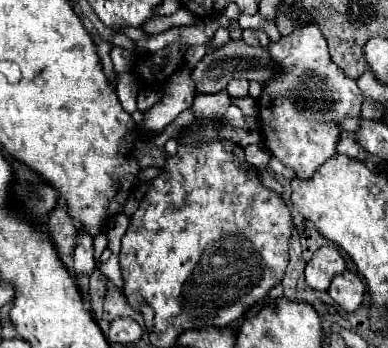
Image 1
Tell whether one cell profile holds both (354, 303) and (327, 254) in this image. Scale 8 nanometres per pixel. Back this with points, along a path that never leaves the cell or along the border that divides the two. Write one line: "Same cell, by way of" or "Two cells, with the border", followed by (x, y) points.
Two cells, with the border (326, 294), (328, 292), (332, 279), (336, 275), (341, 275), (347, 269)

